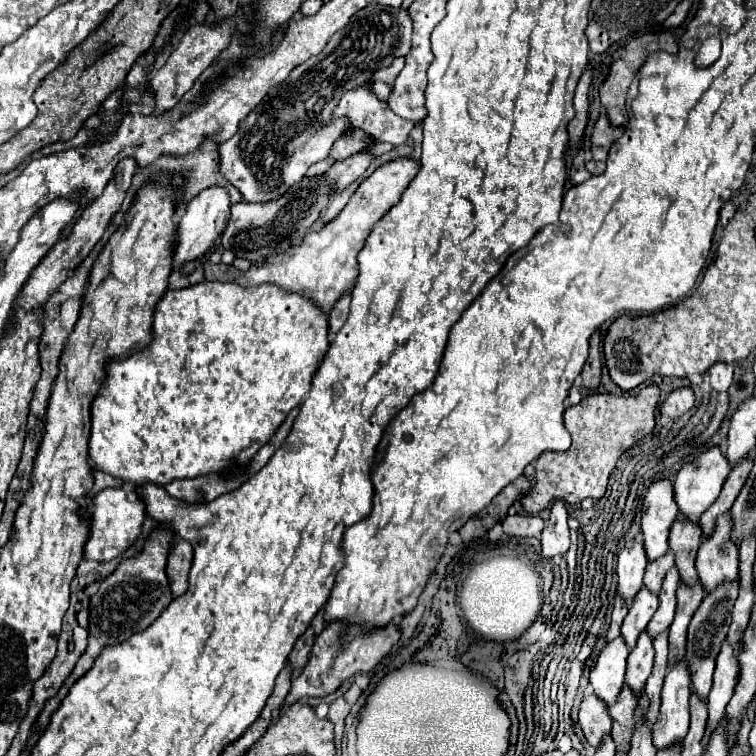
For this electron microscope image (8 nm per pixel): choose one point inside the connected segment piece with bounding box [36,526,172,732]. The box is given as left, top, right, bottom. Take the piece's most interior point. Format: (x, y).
(131, 598)

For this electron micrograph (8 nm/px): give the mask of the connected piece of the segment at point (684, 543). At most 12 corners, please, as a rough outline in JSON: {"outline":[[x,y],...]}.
{"outline":[[674,520],[668,538],[686,586],[698,584],[694,568],[702,544],[696,524]]}

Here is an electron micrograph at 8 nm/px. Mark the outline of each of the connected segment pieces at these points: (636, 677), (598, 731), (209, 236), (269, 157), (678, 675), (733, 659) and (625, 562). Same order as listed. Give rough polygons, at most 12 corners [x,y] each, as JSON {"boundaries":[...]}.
{"boundaries":[[[642,632],[628,656],[626,686],[642,696],[654,666],[652,640]],[[586,694],[578,714],[590,746],[610,736],[610,714],[594,694]],[[224,188],[202,190],[176,228],[174,270],[200,258],[230,218]],[[350,18],[220,144],[246,202],[276,200],[350,130],[342,94],[412,48],[412,18]],[[670,666],[660,716],[658,750],[682,744],[690,724],[690,672]],[[724,644],[708,696],[708,746],[738,682],[738,648]],[[628,542],[618,554],[618,594],[632,604],[644,586],[646,552]]]}

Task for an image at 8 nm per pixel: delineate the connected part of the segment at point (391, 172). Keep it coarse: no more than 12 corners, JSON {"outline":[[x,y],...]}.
{"outline":[[420,164],[376,168],[302,244],[252,264],[240,286],[276,284],[330,312],[358,276],[374,224]]}

